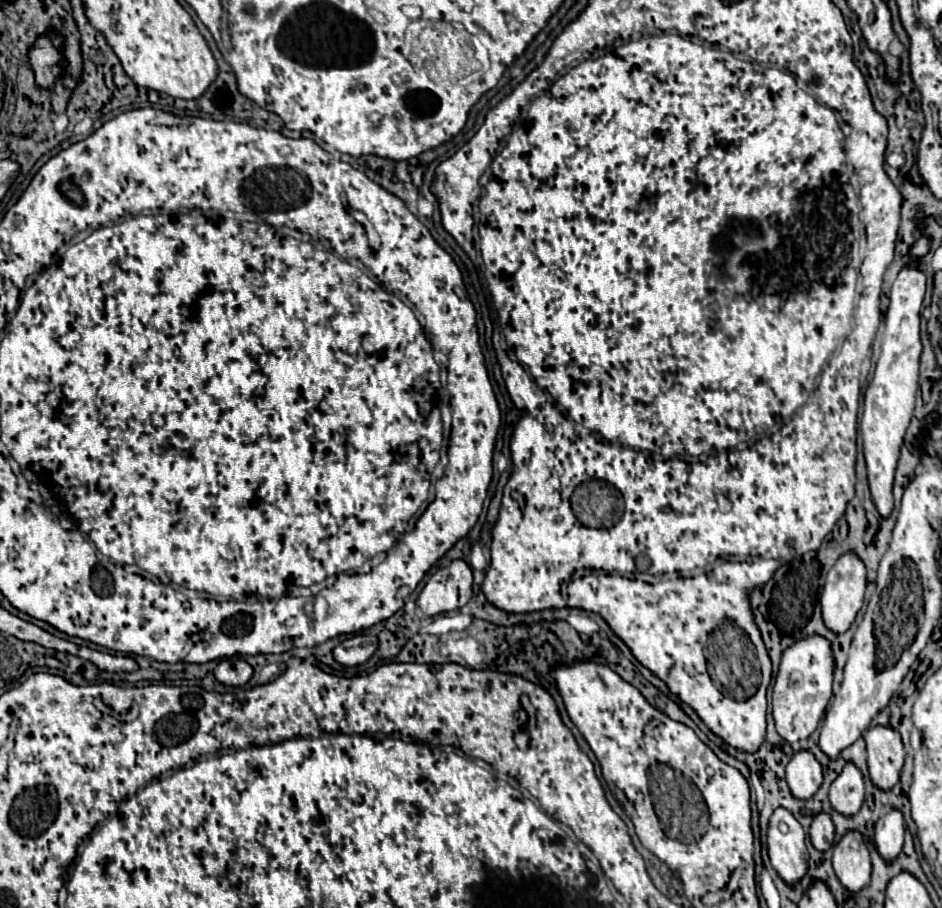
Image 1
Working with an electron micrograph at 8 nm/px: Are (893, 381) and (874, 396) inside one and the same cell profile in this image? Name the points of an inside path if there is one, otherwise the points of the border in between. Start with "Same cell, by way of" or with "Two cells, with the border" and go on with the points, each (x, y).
Same cell, by way of (874, 384)

